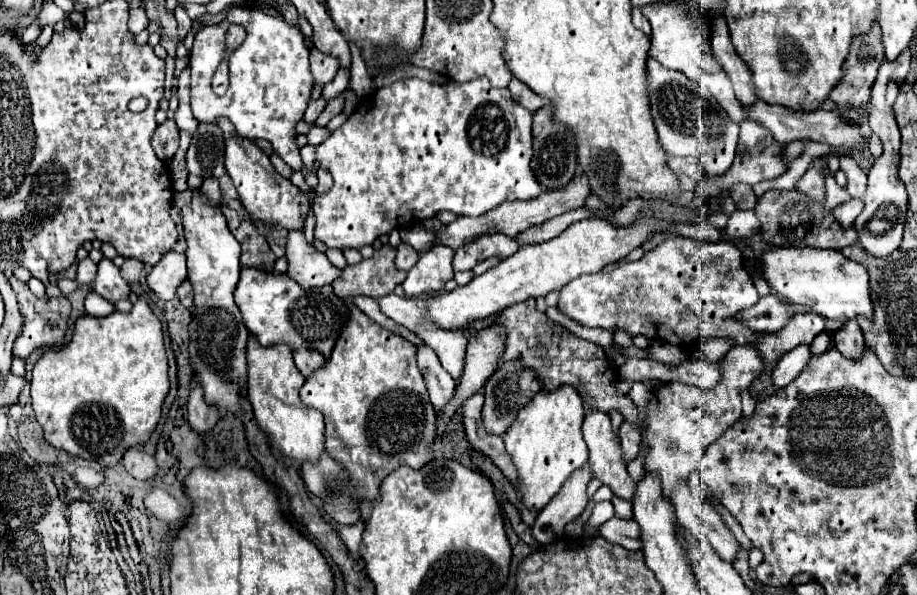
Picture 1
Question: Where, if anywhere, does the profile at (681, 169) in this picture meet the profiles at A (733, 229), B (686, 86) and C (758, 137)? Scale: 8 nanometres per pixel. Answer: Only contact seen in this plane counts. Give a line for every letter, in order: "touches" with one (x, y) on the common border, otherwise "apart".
A: apart
B: touches (690, 156)
C: touches (698, 181)

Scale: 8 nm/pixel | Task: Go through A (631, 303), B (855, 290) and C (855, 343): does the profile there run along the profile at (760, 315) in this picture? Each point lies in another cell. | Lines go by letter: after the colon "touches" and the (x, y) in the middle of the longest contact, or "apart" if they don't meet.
A: touches (754, 329)
B: touches (782, 299)
C: apart

